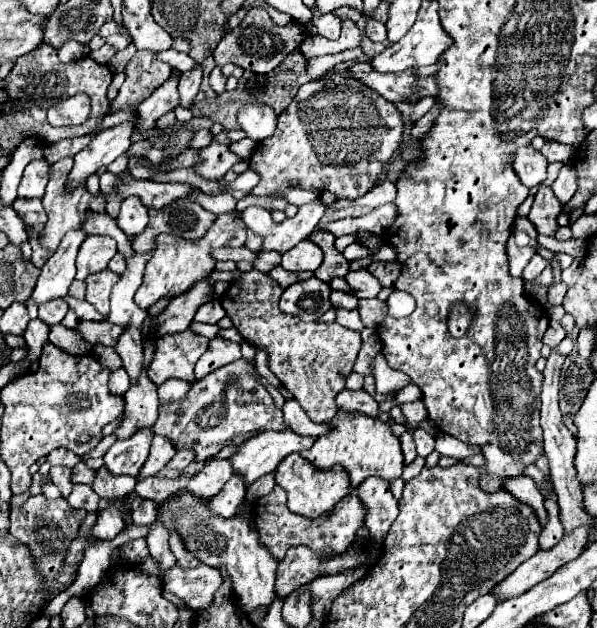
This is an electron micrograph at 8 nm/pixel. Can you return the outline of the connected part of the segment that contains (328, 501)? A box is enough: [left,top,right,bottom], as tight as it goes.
[275,453,353,519]

